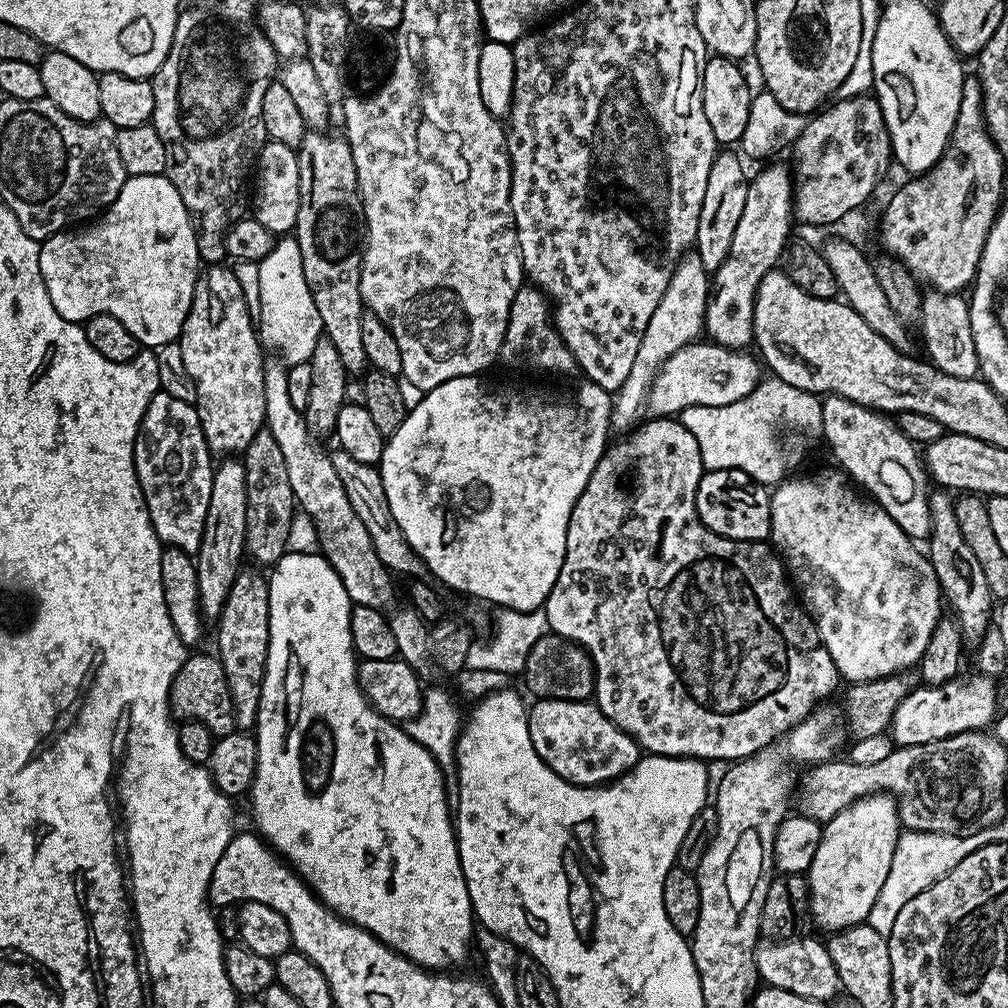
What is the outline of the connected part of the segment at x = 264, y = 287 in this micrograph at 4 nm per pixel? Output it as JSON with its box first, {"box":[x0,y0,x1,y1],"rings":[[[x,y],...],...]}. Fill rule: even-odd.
{"box":[255,239,324,365],"rings":[[[277,239],[270,254],[260,260],[255,272],[256,296],[260,299],[258,335],[261,345],[268,350],[273,348],[285,365],[309,363],[314,346],[318,346],[324,336],[324,327],[322,318],[318,318],[318,306],[314,306],[314,294],[310,294],[310,286],[306,286],[302,250],[296,239]]]}

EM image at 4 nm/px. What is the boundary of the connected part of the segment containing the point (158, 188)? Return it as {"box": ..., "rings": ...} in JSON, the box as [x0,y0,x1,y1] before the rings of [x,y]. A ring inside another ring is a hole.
{"box":[40,175,202,350],"rings":[[[167,175],[129,176],[118,198],[102,213],[104,221],[93,223],[85,232],[56,232],[40,246],[40,269],[54,302],[54,310],[70,322],[80,324],[98,314],[110,314],[138,338],[145,349],[155,350],[179,341],[180,331],[188,317],[196,282],[202,275],[196,230],[182,202],[182,194],[174,190]]]}

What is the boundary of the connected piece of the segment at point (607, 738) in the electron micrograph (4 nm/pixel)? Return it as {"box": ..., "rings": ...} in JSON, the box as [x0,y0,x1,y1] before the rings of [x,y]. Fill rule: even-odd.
{"box":[528,699,642,786],"rings":[[[537,699],[528,709],[528,725],[530,726],[530,742],[534,742],[534,750],[538,750],[538,758],[554,770],[570,784],[581,786],[604,786],[609,782],[625,776],[640,761],[642,749],[636,739],[626,734],[595,703],[588,700],[546,700]]]}

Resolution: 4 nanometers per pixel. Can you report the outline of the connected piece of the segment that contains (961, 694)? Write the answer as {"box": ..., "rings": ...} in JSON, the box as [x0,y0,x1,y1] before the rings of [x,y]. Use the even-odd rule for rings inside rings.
{"box":[890,675,998,746],"rings":[[[957,675],[956,679],[947,680],[945,684],[918,686],[909,696],[902,698],[902,702],[898,702],[898,710],[894,710],[890,725],[891,739],[900,746],[914,746],[938,742],[963,732],[987,729],[998,716],[997,681],[990,676],[964,675]]]}

